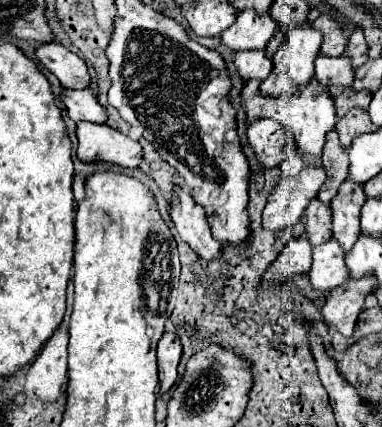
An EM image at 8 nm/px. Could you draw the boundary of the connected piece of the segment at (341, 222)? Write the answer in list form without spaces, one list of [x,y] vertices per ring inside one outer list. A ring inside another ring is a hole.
[[[346,180],[336,200],[332,200],[332,238],[342,246],[342,252],[348,254],[348,250],[354,246],[354,242],[360,238],[360,208],[364,204],[366,196],[362,192],[360,184],[352,184]]]

